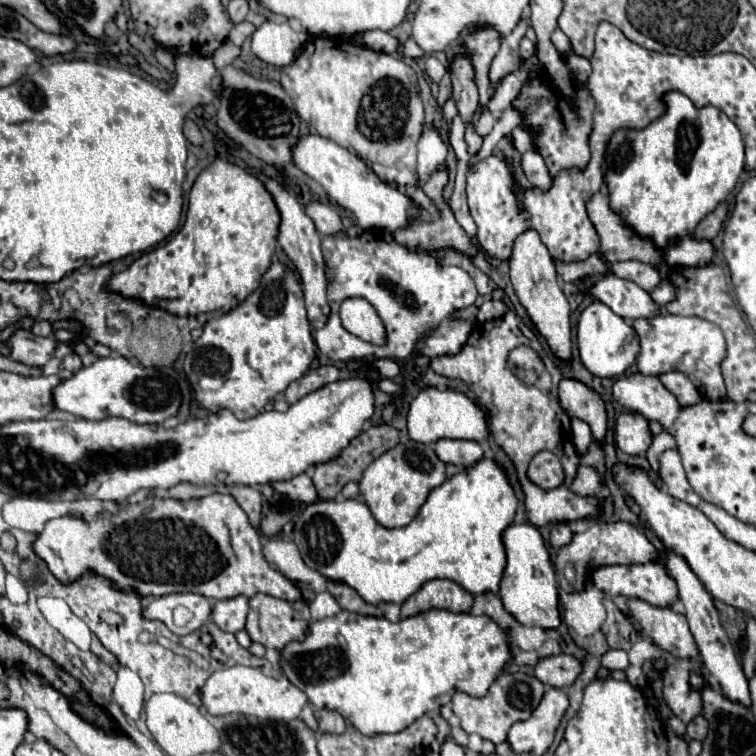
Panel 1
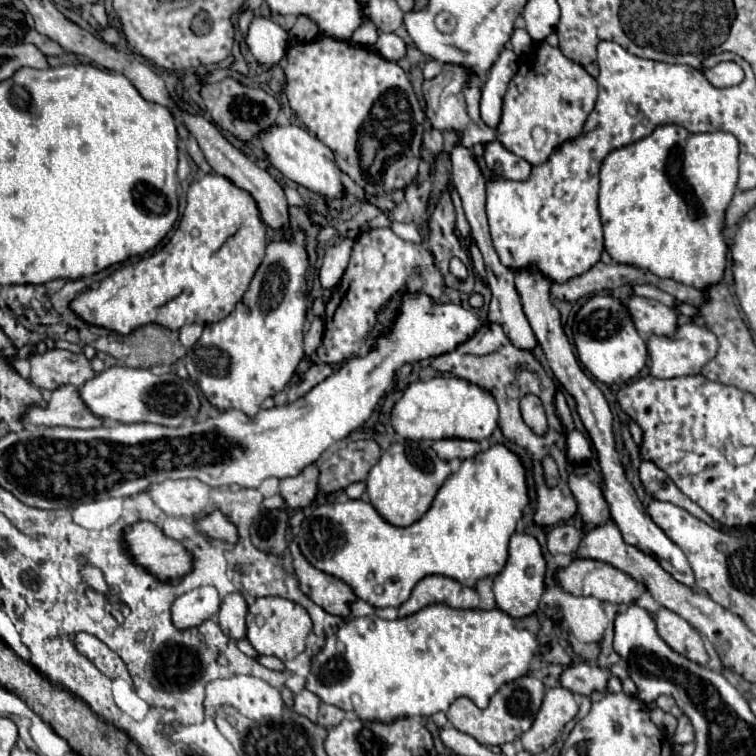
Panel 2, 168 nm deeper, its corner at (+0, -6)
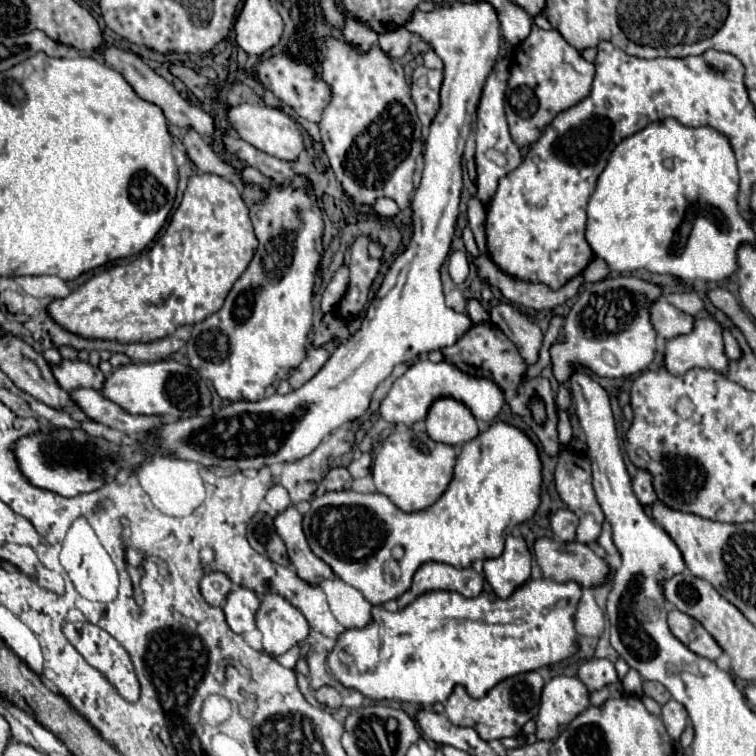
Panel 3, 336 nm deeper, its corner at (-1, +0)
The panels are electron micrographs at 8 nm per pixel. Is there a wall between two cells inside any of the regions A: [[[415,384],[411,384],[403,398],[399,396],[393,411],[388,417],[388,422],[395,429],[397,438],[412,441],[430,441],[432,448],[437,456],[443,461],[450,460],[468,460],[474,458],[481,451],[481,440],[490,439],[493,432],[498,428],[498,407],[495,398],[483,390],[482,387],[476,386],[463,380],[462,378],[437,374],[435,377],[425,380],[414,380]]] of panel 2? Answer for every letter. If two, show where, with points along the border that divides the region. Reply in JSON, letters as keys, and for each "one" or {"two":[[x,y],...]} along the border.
{"A":{"two":[[431,442],[444,438],[465,438],[479,442]]}}

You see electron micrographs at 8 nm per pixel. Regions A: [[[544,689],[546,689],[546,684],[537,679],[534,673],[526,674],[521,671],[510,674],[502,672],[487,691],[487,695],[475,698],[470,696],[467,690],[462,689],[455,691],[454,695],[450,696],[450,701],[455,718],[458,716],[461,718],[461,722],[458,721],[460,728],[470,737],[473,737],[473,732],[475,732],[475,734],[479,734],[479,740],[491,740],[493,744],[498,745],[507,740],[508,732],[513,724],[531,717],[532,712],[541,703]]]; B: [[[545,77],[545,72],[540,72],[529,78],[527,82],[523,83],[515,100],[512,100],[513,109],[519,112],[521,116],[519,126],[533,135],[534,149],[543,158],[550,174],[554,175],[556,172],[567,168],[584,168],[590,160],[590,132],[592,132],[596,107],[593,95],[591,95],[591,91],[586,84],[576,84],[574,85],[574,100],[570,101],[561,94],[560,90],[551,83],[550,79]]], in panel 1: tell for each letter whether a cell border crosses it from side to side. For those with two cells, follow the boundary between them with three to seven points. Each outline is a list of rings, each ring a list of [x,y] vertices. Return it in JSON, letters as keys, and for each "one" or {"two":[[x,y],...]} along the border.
{"A":"one","B":"one"}

